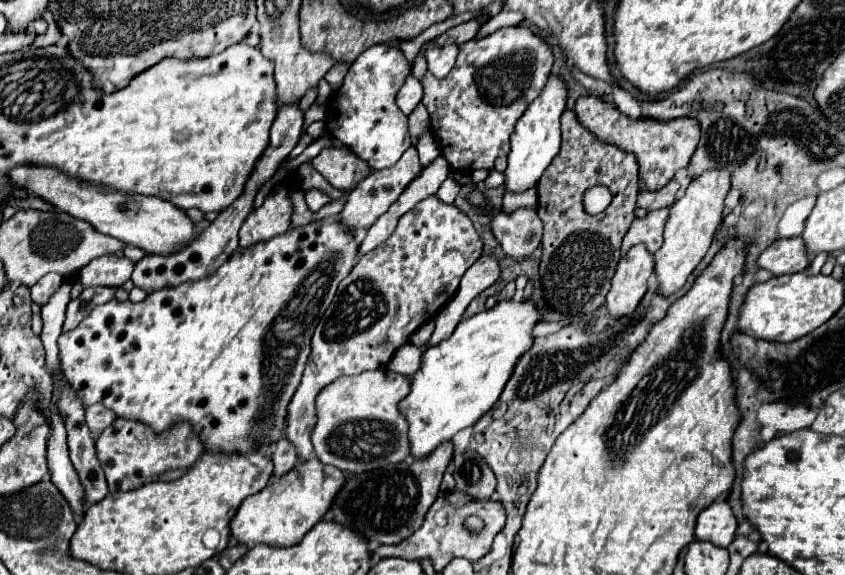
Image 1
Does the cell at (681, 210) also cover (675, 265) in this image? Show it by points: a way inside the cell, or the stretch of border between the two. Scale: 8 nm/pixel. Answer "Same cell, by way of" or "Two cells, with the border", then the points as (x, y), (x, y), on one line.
Same cell, by way of (684, 228), (675, 263)

